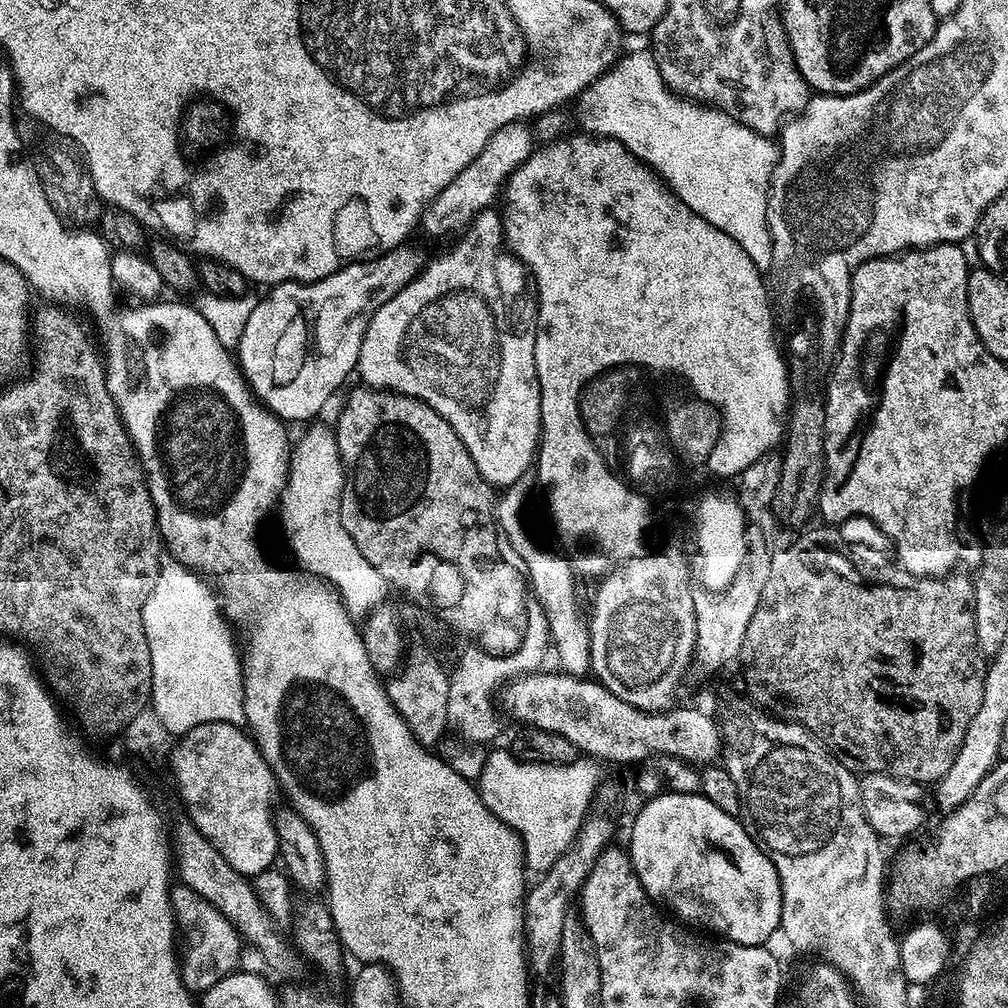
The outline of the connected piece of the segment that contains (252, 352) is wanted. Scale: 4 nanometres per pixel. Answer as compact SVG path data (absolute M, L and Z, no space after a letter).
M412 242L399 244L389 252L373 255L371 258L357 260L339 268L321 280L311 282L289 282L277 284L268 297L260 298L254 312L246 322L238 347L238 363L244 379L264 407L271 409L285 422L308 420L316 416L328 404L328 399L344 384L348 375L357 371L362 350L362 338L370 318L398 290L402 290L426 267L426 255Z

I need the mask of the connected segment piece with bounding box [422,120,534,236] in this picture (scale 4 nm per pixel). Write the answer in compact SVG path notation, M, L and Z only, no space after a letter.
M515 120L494 130L494 134L490 134L490 142L482 146L482 154L478 154L478 158L474 158L474 162L470 162L470 166L466 166L466 170L462 170L462 174L458 174L458 178L454 178L454 182L450 182L450 186L439 192L425 208L422 228L432 236L444 236L447 232L459 233L471 225L472 219L483 208L493 207L512 171L522 162L526 162L526 158L530 158L534 151L532 128L528 124L531 123Z

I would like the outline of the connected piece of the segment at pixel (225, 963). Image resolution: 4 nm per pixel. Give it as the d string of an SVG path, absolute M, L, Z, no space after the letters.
M177 883L171 889L172 915L176 917L177 925L182 932L182 951L179 953L180 977L188 991L193 994L203 994L222 978L237 971L240 960L240 944L242 937L222 913L206 898L202 898L186 885Z

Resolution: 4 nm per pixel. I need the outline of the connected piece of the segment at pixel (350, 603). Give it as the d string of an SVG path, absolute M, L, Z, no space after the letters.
M315 424L311 425L313 428L297 444L295 441L291 449L288 483L278 506L278 513L280 512L280 518L284 522L284 532L288 535L288 544L292 547L293 554L305 564L301 565L309 573L325 578L336 588L353 618L364 618L387 601L384 599L390 593L390 586L382 578L382 574L378 574L378 570L374 570L374 566L370 566L370 562L362 558L362 550L354 546L354 538L346 534L346 526L342 524L340 517L340 503L344 493L344 463L340 461L340 447L335 431L329 425L327 428L324 424Z

